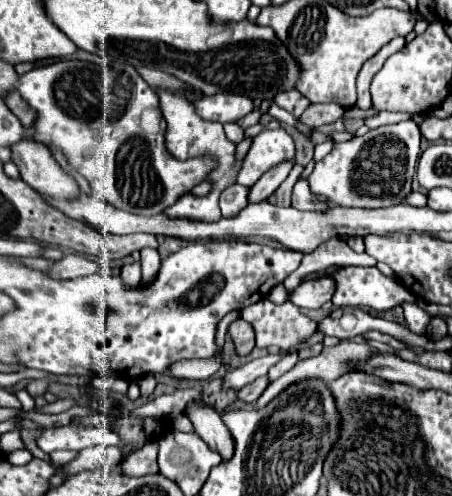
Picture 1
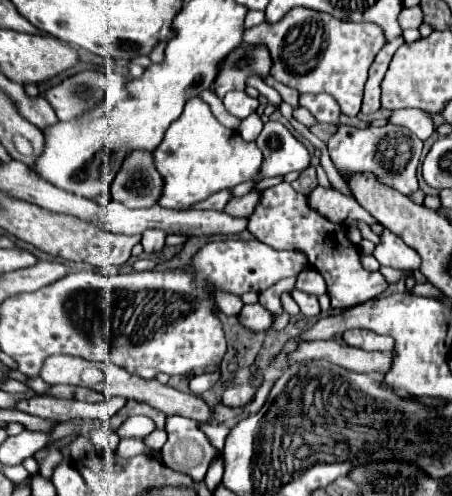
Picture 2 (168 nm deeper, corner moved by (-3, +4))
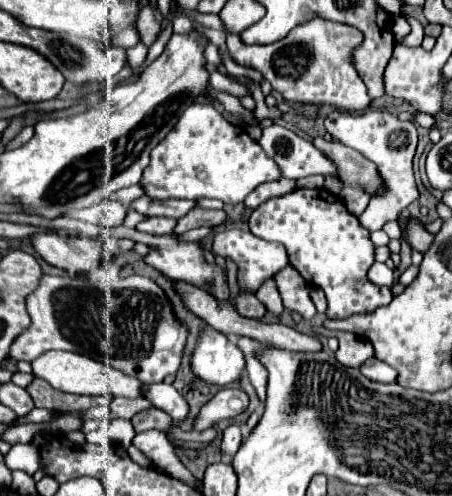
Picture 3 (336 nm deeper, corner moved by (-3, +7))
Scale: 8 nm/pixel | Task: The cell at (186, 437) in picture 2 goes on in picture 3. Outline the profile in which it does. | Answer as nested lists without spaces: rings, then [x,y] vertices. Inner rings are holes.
[[[165,382],[145,384],[143,396],[149,398],[155,408],[161,408],[163,412],[167,412],[173,418],[173,422],[181,422],[189,412],[189,406],[183,400],[183,396],[173,386],[169,386]]]

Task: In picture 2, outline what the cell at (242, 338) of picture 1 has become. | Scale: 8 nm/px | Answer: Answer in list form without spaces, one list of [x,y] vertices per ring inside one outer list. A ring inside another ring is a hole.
[[[255,303],[255,305],[245,305],[245,307],[241,309],[241,313],[237,315],[237,319],[239,319],[239,323],[241,323],[245,329],[249,329],[249,331],[253,331],[253,333],[267,331],[267,329],[271,327],[271,323],[273,323],[271,313],[269,313],[265,307],[261,307],[259,303]]]

